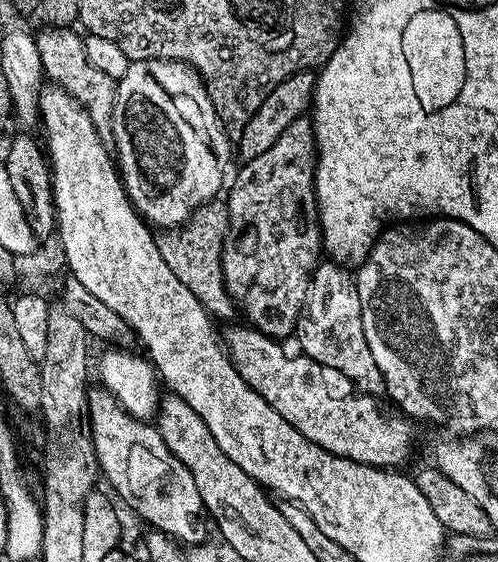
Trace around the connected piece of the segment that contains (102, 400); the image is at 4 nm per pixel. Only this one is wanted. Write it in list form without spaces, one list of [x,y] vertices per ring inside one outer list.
[[[92,387],[87,390],[86,425],[90,430],[93,449],[96,452],[99,472],[103,480],[105,477],[112,484],[111,492],[117,498],[120,496],[142,520],[149,521],[153,530],[167,533],[169,537],[180,543],[199,542],[200,532],[204,529],[203,521],[204,519],[206,521],[206,512],[190,471],[171,453],[155,424],[145,423],[143,420],[132,417],[116,401],[116,397],[110,390],[105,387],[97,388]]]

